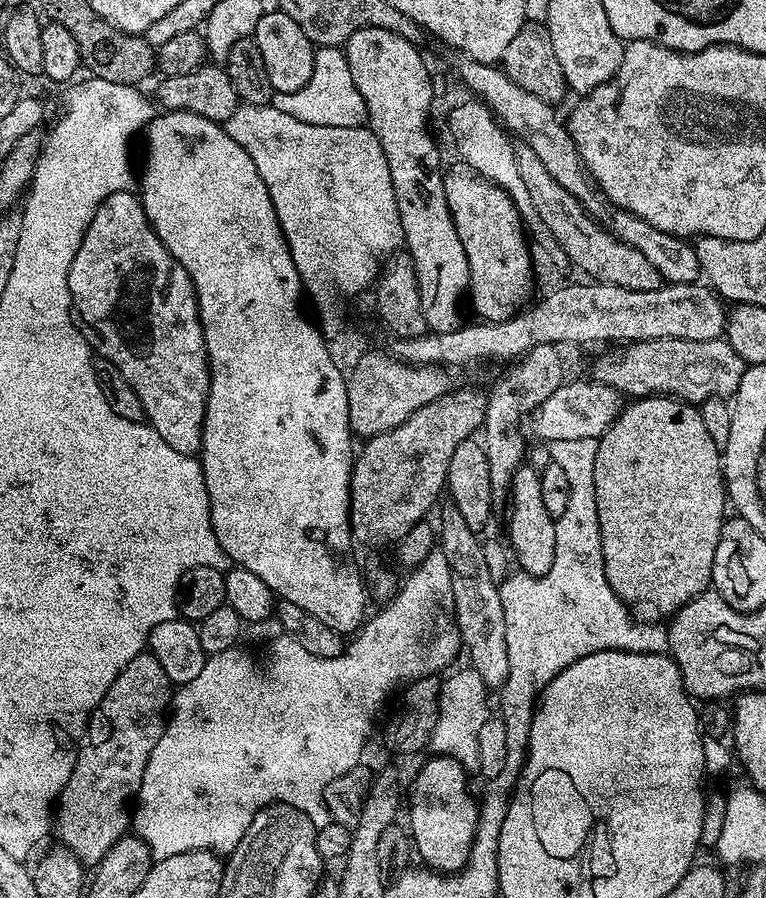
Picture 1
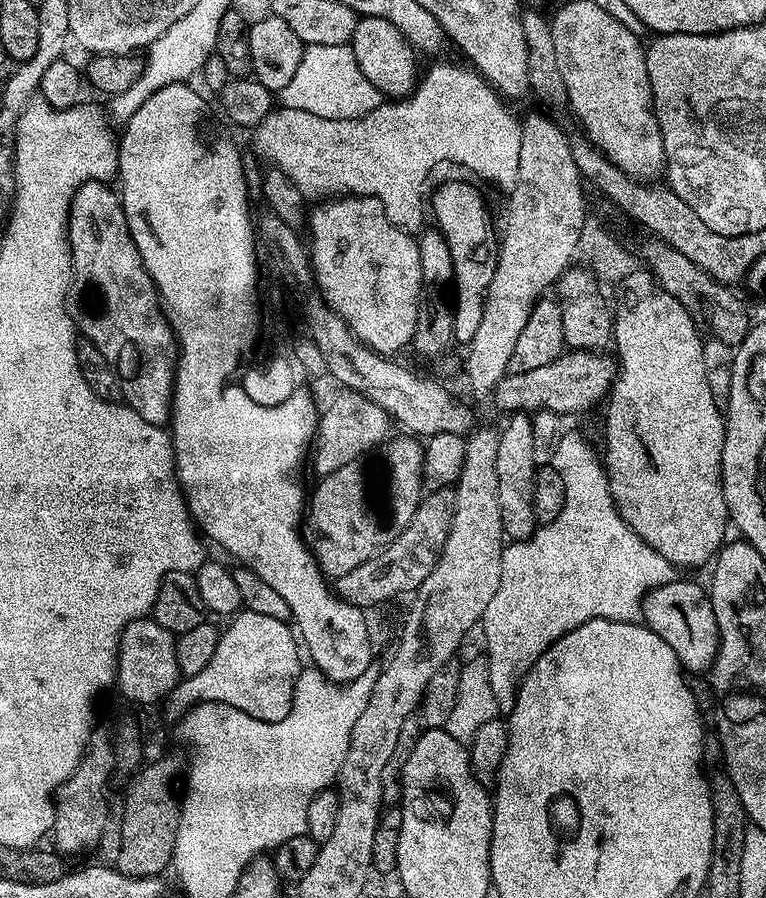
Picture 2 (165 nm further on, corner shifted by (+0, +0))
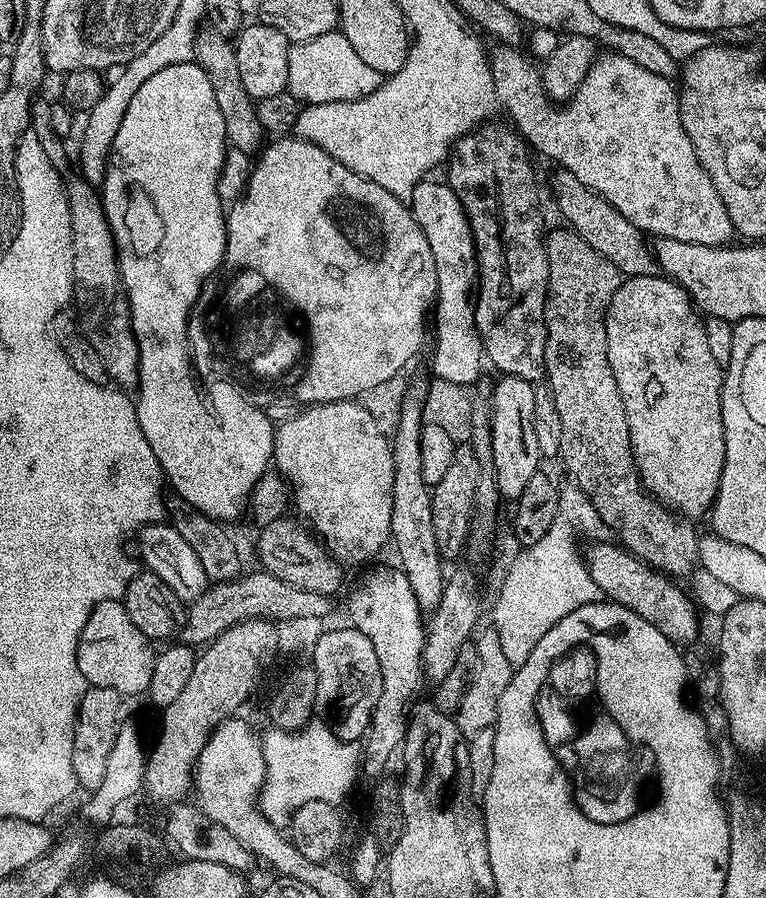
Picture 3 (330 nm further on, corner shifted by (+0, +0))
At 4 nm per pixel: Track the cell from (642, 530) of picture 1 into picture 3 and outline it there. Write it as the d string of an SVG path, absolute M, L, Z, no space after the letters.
M663 274L654 276L629 276L621 279L618 290L612 296L612 301L608 307L608 313L604 316L604 325L606 326L606 346L608 347L608 357L610 358L610 370L614 370L614 378L618 382L618 390L622 394L622 406L626 406L626 422L630 430L630 446L632 447L632 457L636 459L636 469L640 472L640 480L644 483L644 487L660 501L661 504L672 509L673 512L685 517L693 518L692 516L700 516L711 509L713 502L716 501L718 494L718 486L722 478L722 470L724 469L724 455L726 454L726 438L724 437L724 427L722 426L722 414L720 413L720 391L724 385L724 378L722 375L722 365L714 362L714 354L710 354L710 345L706 343L706 330L704 329L704 320L701 313L697 311L691 300L688 298L688 292L680 284L675 284L674 281L668 279Z

